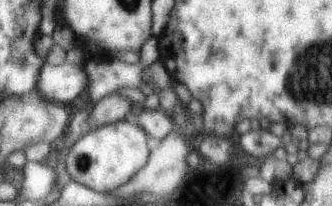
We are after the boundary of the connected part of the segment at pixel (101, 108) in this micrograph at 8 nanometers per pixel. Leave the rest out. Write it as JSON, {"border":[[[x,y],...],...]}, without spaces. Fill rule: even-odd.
{"border":[[[112,94],[104,96],[94,104],[89,117],[85,117],[85,127],[95,129],[104,124],[123,120],[129,115],[131,101]]]}

